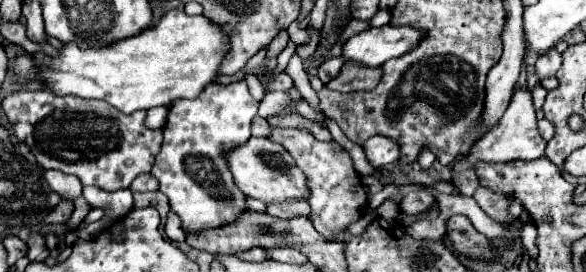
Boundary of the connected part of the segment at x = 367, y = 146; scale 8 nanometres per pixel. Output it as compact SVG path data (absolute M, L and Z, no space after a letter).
M375 135L375 137L367 139L363 143L363 151L373 169L381 169L381 167L387 167L387 165L399 161L399 145L395 141L391 141L389 137Z

